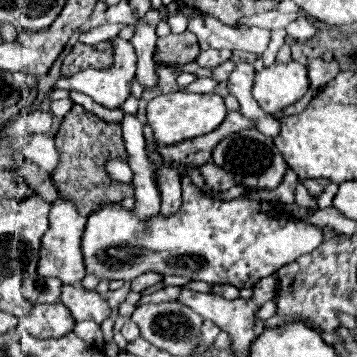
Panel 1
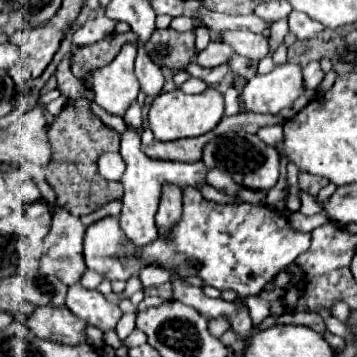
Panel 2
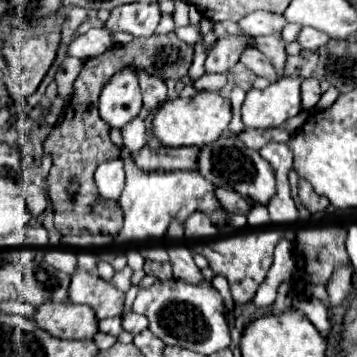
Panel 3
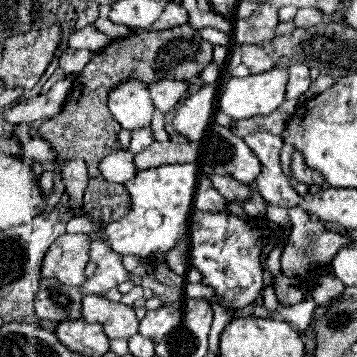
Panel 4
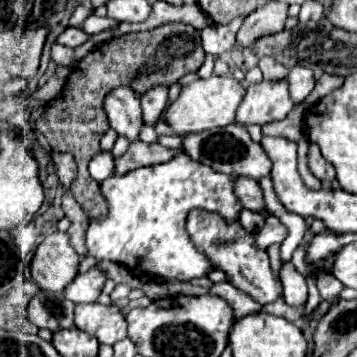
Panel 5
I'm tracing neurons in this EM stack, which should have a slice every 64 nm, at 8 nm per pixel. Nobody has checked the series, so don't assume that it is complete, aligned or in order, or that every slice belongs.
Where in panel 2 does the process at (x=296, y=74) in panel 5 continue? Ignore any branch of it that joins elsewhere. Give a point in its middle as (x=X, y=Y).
(x=312, y=72)

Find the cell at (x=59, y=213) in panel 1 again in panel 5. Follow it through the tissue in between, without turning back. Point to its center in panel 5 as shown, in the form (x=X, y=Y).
(x=55, y=266)

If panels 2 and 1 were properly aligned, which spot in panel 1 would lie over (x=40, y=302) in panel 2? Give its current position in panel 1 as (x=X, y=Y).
(x=39, y=304)

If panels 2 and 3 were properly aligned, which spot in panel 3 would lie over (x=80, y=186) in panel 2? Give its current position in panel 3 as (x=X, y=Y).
(x=82, y=203)

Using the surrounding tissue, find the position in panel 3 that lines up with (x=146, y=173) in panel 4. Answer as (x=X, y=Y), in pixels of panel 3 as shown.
(x=133, y=187)

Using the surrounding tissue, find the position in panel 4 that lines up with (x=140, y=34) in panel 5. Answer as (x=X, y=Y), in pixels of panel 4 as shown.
(x=141, y=37)

